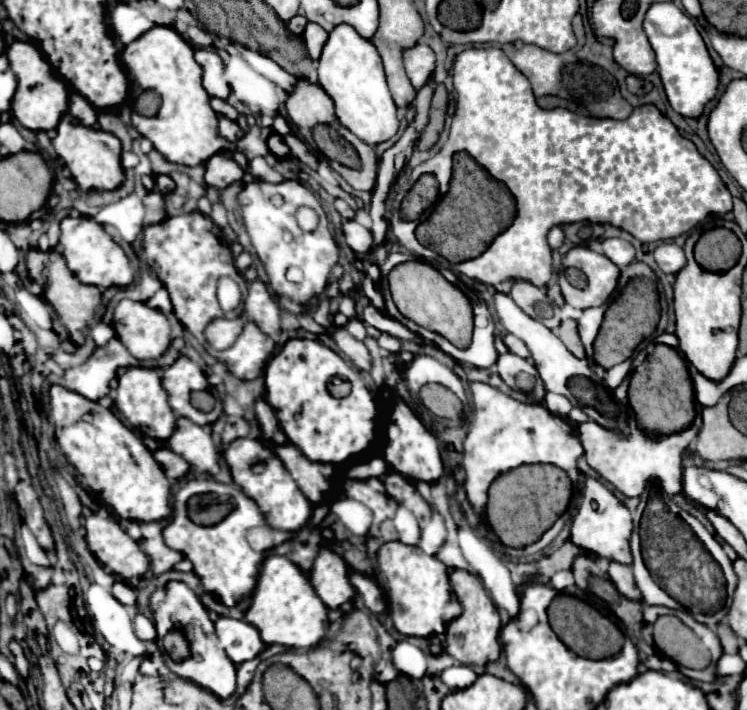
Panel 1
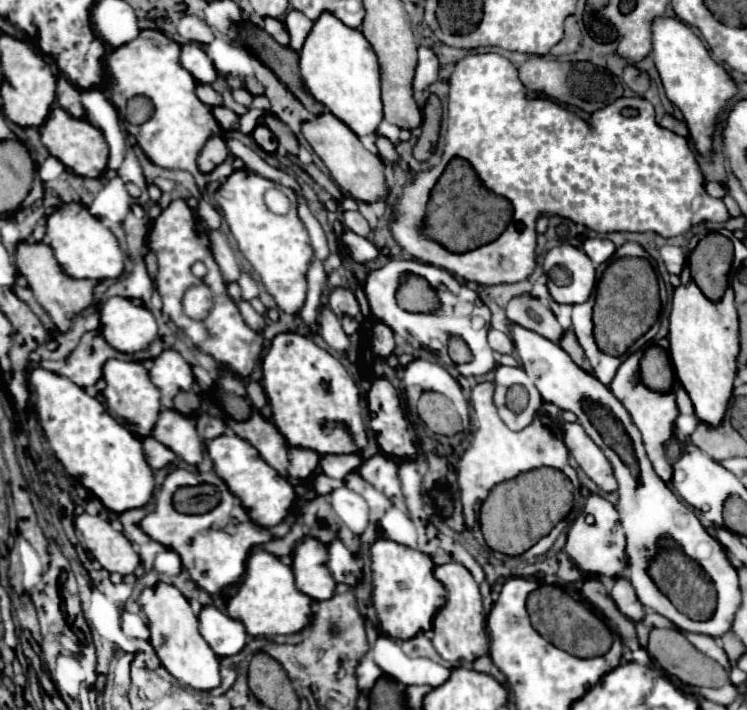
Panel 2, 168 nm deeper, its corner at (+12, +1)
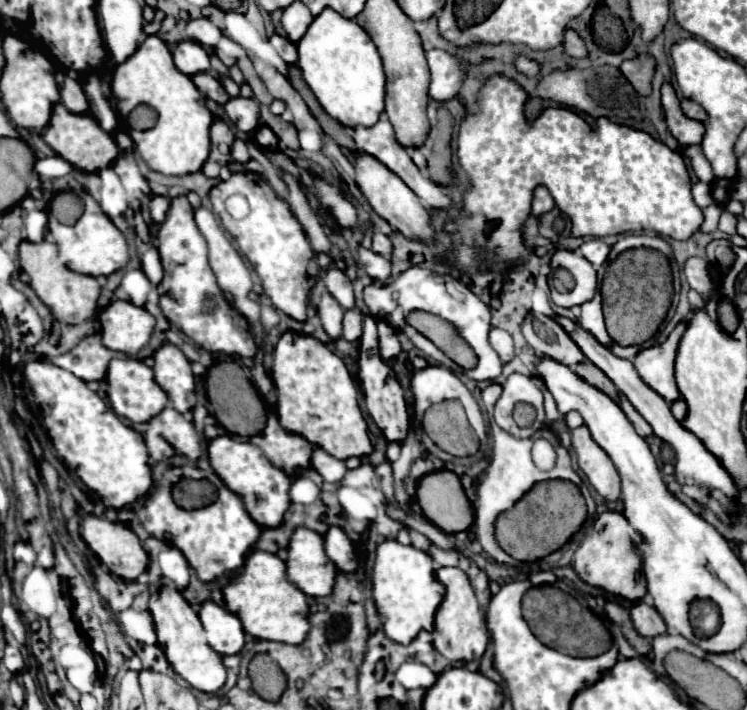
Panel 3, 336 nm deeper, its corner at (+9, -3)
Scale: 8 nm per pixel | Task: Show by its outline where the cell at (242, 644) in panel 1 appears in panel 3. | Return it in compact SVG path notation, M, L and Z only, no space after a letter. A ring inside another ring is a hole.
M205 601L199 609L199 619L205 627L207 643L219 655L235 655L241 651L245 643L245 631L239 617L213 601Z

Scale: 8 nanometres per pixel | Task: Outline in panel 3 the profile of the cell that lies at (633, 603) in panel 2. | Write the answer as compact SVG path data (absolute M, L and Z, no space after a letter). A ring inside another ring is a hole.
M635 603L631 607L631 621L635 625L635 629L643 635L643 637L657 637L657 635L665 635L667 633L667 625L661 619L661 615L655 611L655 607L649 607L645 603Z

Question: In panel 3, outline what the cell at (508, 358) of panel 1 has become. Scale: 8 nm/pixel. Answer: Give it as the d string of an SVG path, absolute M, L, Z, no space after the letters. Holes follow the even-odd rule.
M513 373L507 379L507 383L503 385L503 395L497 401L497 405L495 405L495 421L497 421L497 425L501 429L505 429L513 437L519 437L519 439L533 437L533 433L539 431L545 425L545 411L543 411L543 393L541 393L541 389L529 377L521 375L521 373ZM521 401L529 403L529 405L533 405L537 409L537 421L533 423L533 427L521 429L521 427L517 427L517 423L511 417L513 407L517 403L521 403Z

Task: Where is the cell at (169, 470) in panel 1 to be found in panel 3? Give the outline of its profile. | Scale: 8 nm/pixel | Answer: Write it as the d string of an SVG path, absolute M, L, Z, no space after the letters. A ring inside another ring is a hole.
M145 433L145 443L149 449L151 461L163 461L163 459L169 459L175 455L175 449L171 449L171 445L161 435Z

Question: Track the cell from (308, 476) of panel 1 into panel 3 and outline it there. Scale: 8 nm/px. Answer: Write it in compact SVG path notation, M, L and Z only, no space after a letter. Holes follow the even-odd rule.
M271 413L263 433L251 437L249 441L255 443L267 455L267 459L275 467L283 469L287 475L293 475L309 467L311 449L313 449L311 443L301 435L285 431L279 425L277 413Z

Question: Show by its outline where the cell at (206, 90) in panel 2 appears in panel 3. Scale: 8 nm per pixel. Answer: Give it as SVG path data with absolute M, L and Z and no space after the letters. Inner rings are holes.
M209 71L195 73L191 79L193 79L195 87L197 87L205 97L209 97L209 99L213 99L213 101L217 101L219 105L225 105L225 103L229 101L227 91L225 91L225 89L223 89L223 85L219 83L219 79L215 79Z

